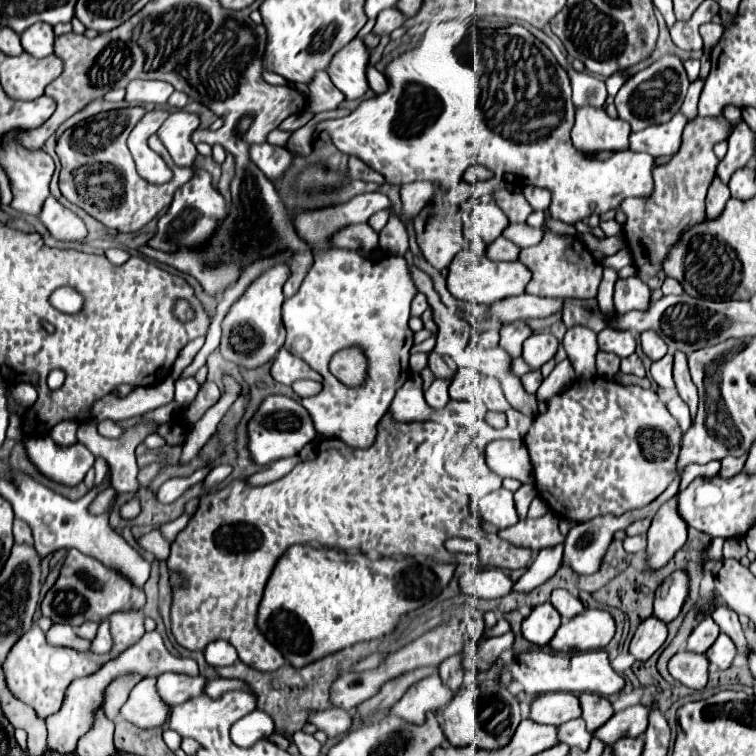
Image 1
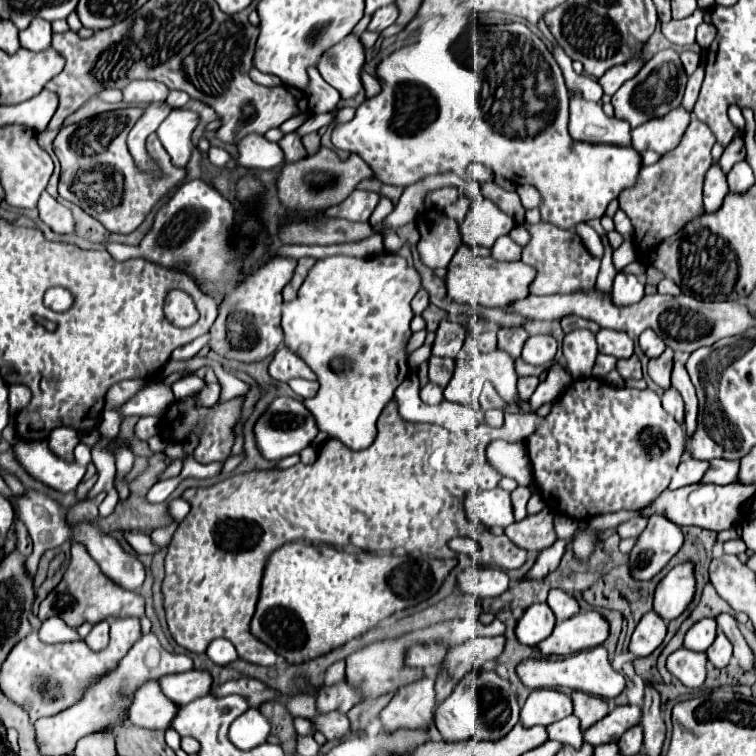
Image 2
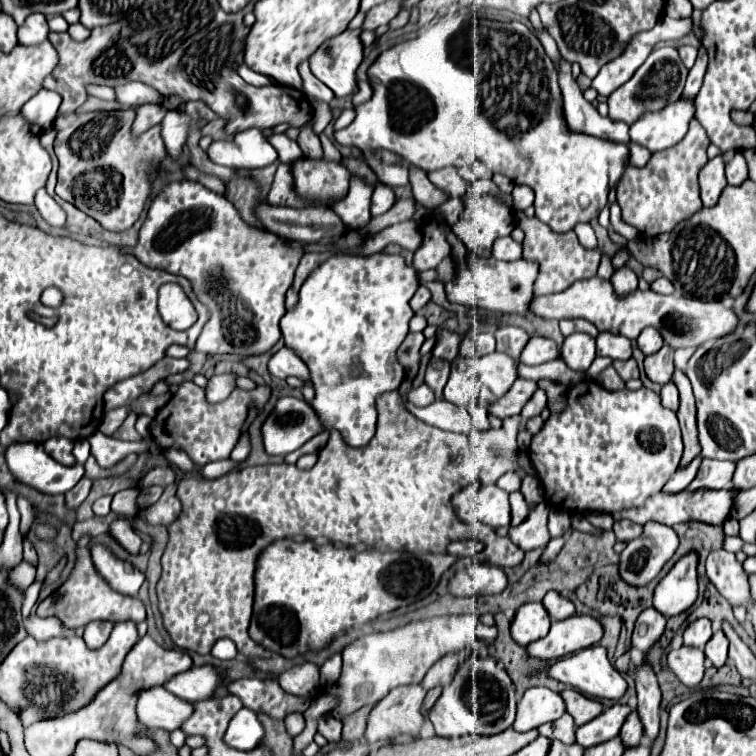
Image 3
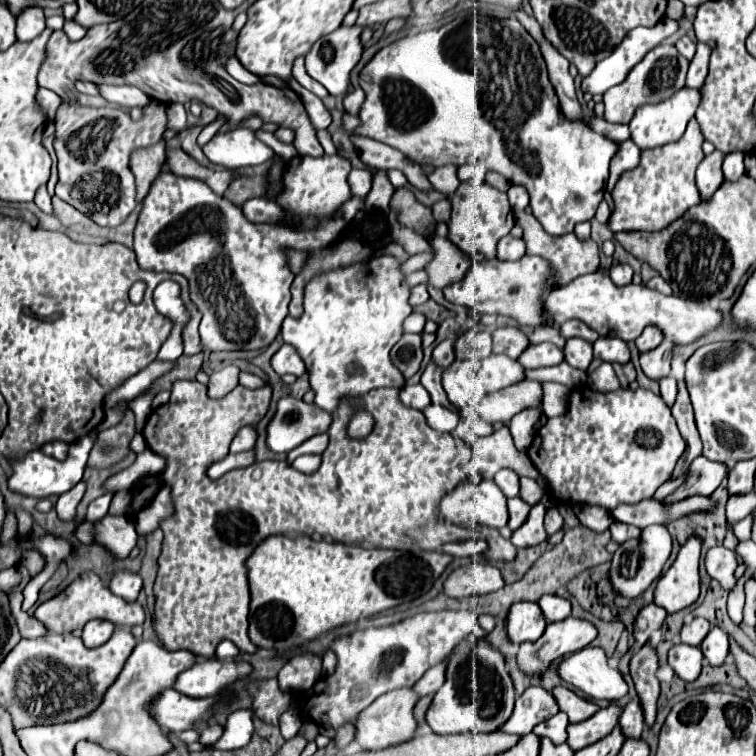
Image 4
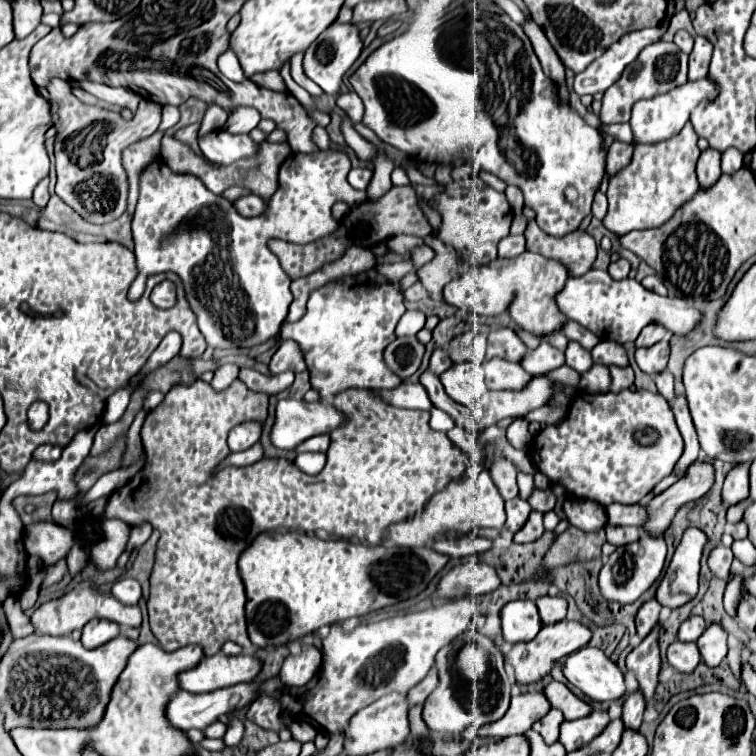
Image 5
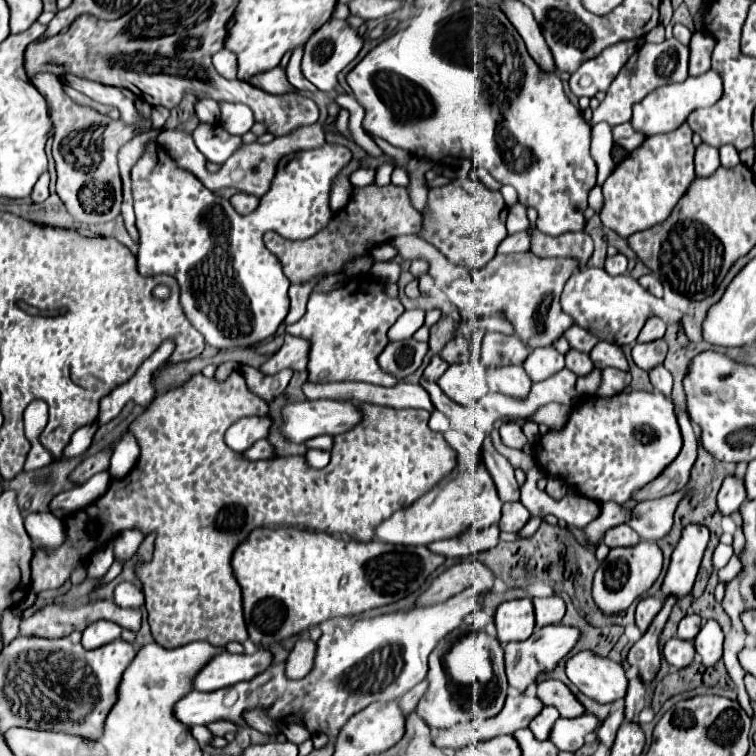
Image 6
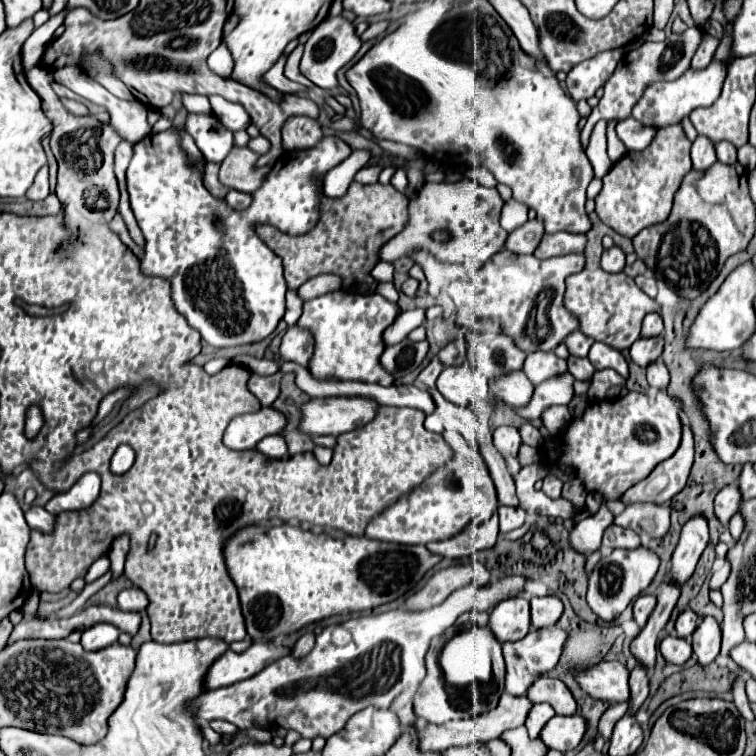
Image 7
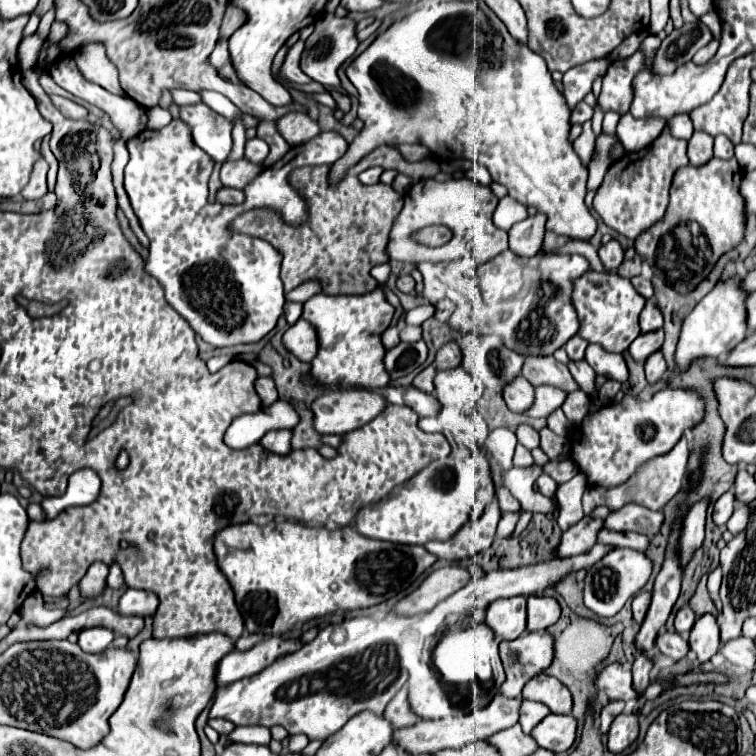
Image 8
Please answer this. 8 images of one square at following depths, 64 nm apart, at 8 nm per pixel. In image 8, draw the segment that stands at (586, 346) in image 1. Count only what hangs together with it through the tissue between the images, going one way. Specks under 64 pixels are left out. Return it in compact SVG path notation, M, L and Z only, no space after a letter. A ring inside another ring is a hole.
M586 360L580 362L568 362L568 370L572 374L572 378L576 380L576 384L580 386L582 392L586 392L588 396L592 396L596 392L596 372L590 368L590 364Z

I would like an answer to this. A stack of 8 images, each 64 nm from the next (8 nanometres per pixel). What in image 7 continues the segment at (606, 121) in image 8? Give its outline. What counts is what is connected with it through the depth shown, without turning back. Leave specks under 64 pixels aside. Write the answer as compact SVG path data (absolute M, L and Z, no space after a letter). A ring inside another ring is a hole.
M611 120L607 122L607 152L608 156L611 159L611 161L617 162L626 154L627 149L624 146L624 144L619 140L616 131L615 126L617 124L617 121Z

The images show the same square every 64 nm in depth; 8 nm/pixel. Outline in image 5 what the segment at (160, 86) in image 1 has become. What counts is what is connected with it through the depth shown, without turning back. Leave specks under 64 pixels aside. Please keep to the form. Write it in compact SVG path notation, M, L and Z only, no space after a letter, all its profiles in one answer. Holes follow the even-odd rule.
M78 82L78 86L82 90L86 90L88 94L96 96L98 100L104 100L108 104L116 104L120 108L128 108L128 110L136 110L138 102L142 100L140 94L132 92L132 90L126 90L126 88L112 88L112 86L104 86L104 84L94 84L94 82Z

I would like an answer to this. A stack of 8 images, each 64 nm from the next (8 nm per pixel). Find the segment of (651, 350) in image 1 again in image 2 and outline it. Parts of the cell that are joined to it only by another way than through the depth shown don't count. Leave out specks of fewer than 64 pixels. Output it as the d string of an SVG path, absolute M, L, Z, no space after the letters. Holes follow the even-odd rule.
M644 330L640 334L640 340L638 340L642 352L648 356L648 358L656 358L660 356L660 352L664 352L664 340L660 340L660 336L654 332L654 330Z

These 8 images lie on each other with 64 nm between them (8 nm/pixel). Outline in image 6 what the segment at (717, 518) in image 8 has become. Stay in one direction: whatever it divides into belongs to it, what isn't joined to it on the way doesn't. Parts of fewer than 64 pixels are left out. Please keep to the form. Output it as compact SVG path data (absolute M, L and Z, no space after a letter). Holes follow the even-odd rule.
M728 476L718 492L718 510L722 516L730 516L746 500L744 480L740 476Z

